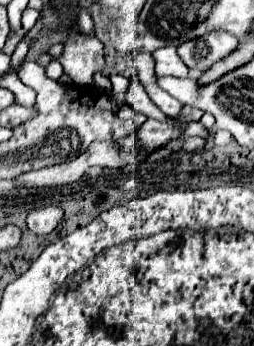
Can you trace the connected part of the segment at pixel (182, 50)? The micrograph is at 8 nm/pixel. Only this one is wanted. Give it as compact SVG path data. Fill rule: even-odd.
M208 32L200 38L188 40L178 46L178 56L184 60L188 68L208 70L212 62L224 58L224 54L236 50L238 38L226 32Z

